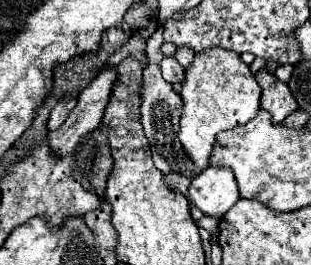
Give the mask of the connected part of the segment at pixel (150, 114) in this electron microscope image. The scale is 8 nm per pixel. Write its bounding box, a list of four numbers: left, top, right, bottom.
[141,25,199,178]

